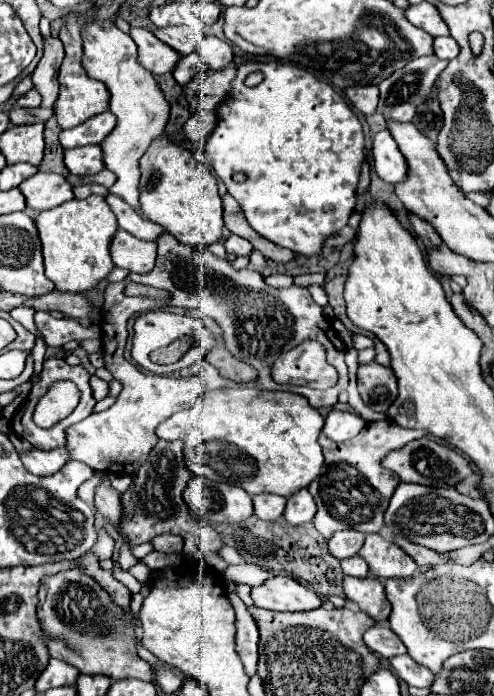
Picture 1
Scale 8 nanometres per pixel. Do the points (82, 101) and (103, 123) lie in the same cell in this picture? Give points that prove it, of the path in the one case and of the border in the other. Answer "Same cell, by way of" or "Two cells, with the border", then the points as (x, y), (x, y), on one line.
Two cells, with the border (61, 130), (75, 128), (88, 120), (88, 118), (93, 118), (96, 114), (109, 111)

